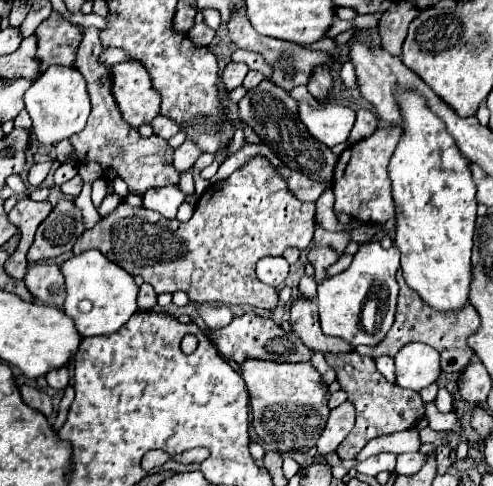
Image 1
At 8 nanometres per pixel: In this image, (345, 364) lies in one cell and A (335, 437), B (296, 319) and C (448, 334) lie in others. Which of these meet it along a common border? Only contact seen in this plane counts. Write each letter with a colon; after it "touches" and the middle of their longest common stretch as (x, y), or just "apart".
A: touches (353, 424)
B: touches (339, 353)
C: touches (363, 355)

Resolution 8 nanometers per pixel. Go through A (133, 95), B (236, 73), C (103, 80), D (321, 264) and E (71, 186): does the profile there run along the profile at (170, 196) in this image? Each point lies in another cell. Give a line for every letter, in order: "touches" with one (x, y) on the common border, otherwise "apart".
A: apart
B: apart
C: touches (159, 187)
D: apart
E: apart

